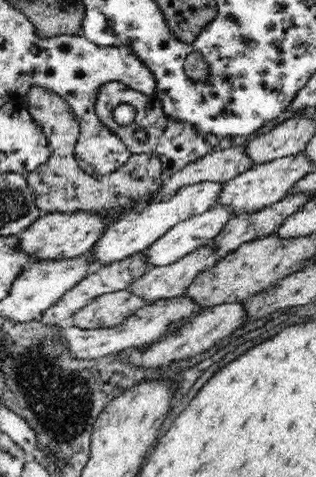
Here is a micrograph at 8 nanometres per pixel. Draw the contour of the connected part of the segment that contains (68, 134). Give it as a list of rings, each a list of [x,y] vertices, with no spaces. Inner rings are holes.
[[[34,87],[29,90],[28,95],[22,101],[34,118],[34,121],[40,125],[48,140],[48,145],[52,148],[50,158],[40,165],[35,171],[28,172],[25,176],[27,184],[34,190],[36,205],[42,215],[47,213],[76,213],[77,210],[96,210],[106,211],[113,209],[114,206],[136,205],[142,199],[153,195],[159,188],[162,177],[161,162],[151,154],[133,154],[130,160],[120,169],[110,174],[90,175],[78,165],[75,159],[75,145],[77,144],[80,126],[76,114],[64,99],[61,99],[48,89]]]

